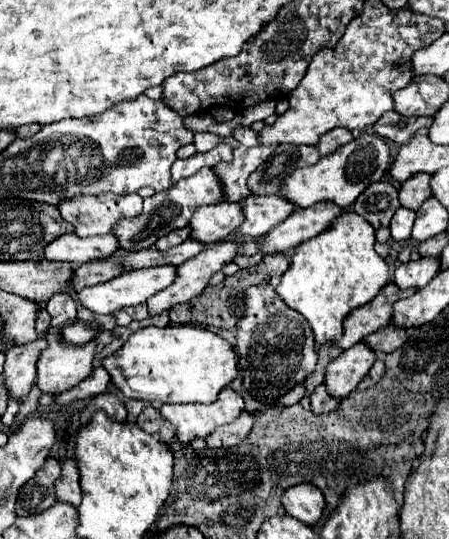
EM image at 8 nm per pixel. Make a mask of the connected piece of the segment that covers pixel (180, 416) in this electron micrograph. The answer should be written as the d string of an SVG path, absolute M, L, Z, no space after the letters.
M225 387L219 393L219 399L211 405L165 403L159 407L159 411L175 425L177 439L181 443L191 443L197 437L207 437L213 429L221 425L233 423L241 415L243 407L243 397L235 393L231 387Z

